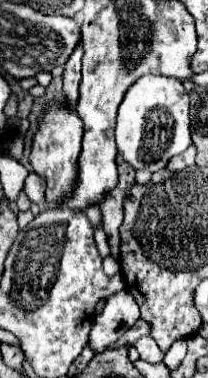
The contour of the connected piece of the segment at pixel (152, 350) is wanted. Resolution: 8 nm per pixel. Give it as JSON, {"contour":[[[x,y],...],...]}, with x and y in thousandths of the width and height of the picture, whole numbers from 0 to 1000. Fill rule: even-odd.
{"contour":[[[678,889],[649,905],[649,921],[659,921],[678,952],[697,952],[697,958],[784,958],[793,937],[774,931],[774,921],[755,915],[755,905],[726,889]]]}

